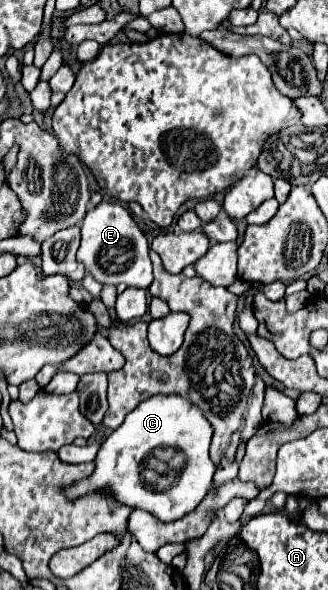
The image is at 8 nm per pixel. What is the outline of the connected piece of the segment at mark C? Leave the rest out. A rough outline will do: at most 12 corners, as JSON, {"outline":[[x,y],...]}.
{"outline":[[178,394],[140,402],[66,496],[110,490],[172,522],[216,472]]}

